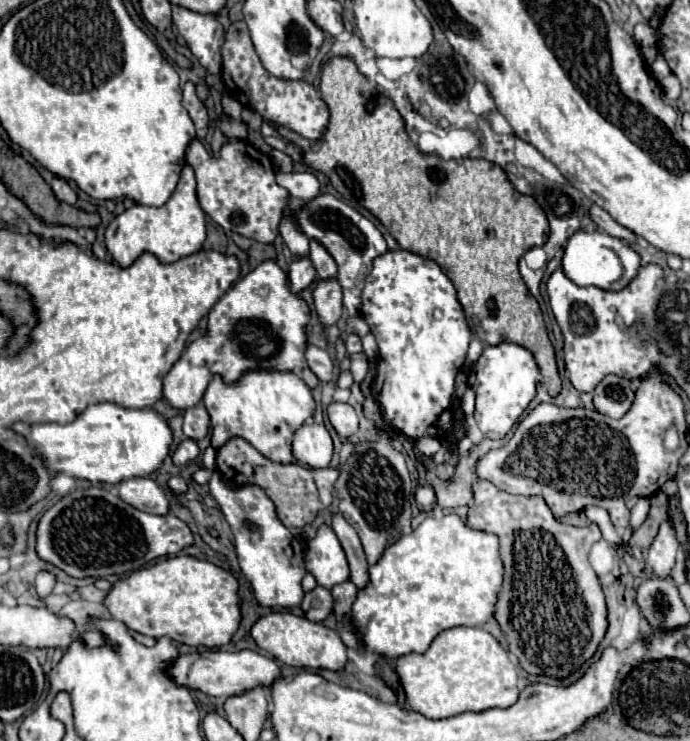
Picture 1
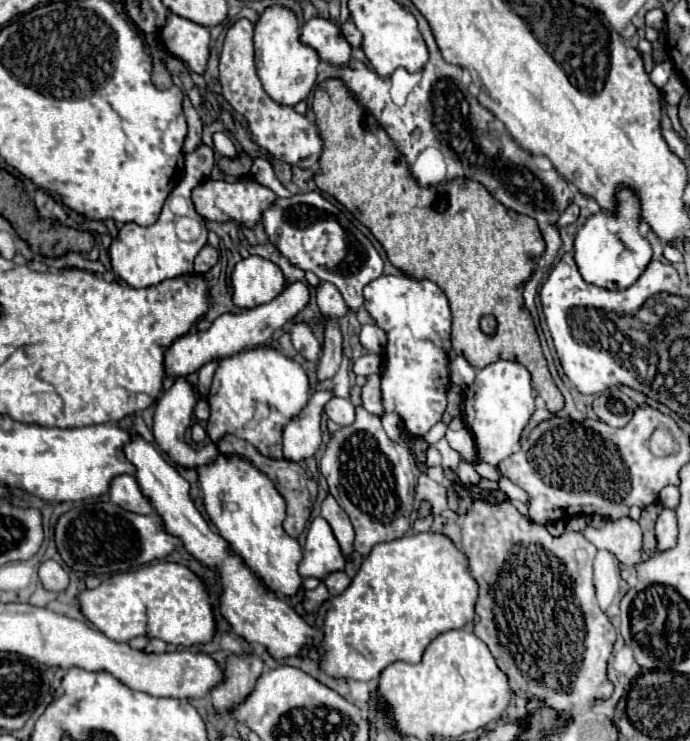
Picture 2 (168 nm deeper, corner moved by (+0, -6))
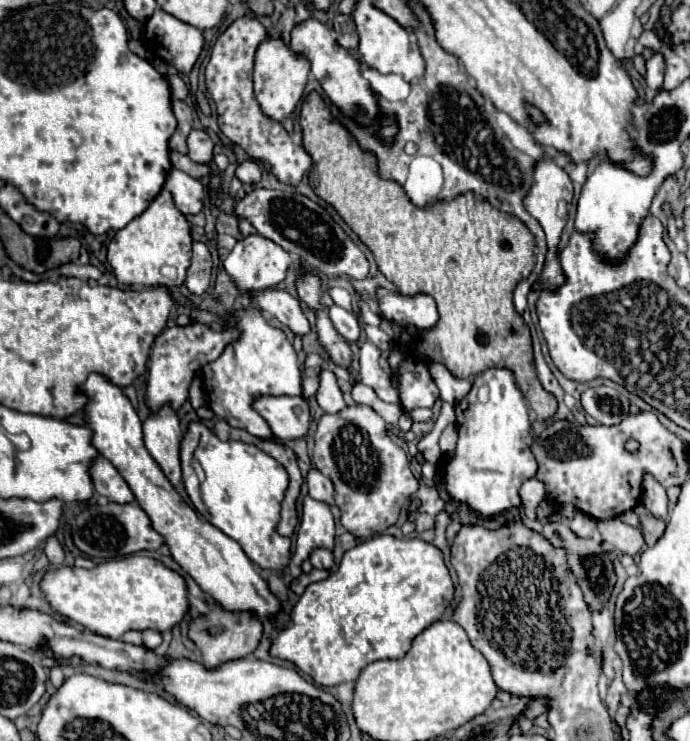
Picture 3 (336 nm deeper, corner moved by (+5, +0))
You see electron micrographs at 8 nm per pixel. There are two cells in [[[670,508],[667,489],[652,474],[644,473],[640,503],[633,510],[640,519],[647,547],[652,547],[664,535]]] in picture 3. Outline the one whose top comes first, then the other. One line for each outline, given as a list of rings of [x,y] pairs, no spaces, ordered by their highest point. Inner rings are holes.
[[[648,472],[643,475],[643,491],[640,502],[644,504],[657,519],[667,519],[670,515],[670,503],[668,501],[667,489]]]
[[[641,502],[633,510],[640,519],[645,545],[652,547],[664,535],[667,519],[657,519]]]

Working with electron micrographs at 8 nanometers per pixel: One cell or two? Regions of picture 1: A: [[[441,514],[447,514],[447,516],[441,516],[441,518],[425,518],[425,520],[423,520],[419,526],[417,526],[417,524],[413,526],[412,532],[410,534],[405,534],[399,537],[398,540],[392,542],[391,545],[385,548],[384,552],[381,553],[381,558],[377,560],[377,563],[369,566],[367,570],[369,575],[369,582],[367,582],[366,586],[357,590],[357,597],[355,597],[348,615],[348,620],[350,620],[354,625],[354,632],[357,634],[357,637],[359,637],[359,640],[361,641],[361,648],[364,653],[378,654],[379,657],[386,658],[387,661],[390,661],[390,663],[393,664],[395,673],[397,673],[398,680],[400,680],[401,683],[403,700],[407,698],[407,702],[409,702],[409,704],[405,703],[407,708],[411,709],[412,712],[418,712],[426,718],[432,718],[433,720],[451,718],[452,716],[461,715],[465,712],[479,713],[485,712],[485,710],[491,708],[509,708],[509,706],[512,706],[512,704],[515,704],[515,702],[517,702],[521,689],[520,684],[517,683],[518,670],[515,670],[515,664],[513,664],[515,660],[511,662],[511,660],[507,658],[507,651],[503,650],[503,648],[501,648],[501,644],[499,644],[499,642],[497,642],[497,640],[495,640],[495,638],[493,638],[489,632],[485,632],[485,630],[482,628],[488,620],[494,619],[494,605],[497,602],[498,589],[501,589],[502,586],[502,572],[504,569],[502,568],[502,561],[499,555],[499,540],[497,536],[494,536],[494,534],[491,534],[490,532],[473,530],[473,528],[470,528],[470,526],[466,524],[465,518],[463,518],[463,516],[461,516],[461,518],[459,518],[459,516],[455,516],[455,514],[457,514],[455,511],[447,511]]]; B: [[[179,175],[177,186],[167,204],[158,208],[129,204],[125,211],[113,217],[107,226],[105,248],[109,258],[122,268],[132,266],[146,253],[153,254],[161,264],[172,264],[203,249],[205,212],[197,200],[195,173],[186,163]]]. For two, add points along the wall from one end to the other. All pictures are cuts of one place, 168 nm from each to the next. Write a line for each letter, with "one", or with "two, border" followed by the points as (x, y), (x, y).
A: two, border (481, 627), (457, 625), (443, 629), (423, 653), (404, 653), (393, 663)
B: one

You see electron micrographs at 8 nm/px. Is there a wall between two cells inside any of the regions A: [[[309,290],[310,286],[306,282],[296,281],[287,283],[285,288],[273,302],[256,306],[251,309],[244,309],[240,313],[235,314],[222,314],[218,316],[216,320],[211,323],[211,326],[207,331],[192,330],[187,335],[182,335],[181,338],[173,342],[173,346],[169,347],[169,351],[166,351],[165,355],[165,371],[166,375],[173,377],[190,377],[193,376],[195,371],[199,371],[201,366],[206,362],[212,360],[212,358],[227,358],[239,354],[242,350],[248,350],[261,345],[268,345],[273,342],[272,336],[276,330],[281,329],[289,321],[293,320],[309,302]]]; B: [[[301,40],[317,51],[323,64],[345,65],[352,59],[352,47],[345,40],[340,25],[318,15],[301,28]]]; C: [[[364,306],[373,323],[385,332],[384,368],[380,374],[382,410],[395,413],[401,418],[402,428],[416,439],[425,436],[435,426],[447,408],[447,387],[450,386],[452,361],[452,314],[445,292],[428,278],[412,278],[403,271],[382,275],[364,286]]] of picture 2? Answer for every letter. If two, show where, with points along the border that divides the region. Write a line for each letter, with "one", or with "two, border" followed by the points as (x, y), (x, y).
A: one
B: one
C: one

